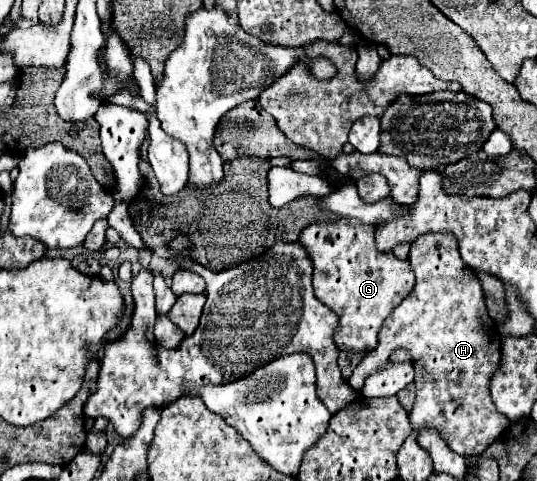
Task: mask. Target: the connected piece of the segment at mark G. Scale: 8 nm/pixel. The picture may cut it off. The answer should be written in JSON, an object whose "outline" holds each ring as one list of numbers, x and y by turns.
{"outline":[[340,219,340,221,328,221,328,223,326,221,312,223,300,233,298,243,306,249,314,265,314,275,312,275,314,295,340,317,340,331,336,337,338,347,350,353,372,351,378,341,378,331,382,329,384,319,396,309,396,305,404,301,404,297,414,287,414,271,410,269,410,263,400,261,392,253,378,253,374,249,374,227,362,221]]}

